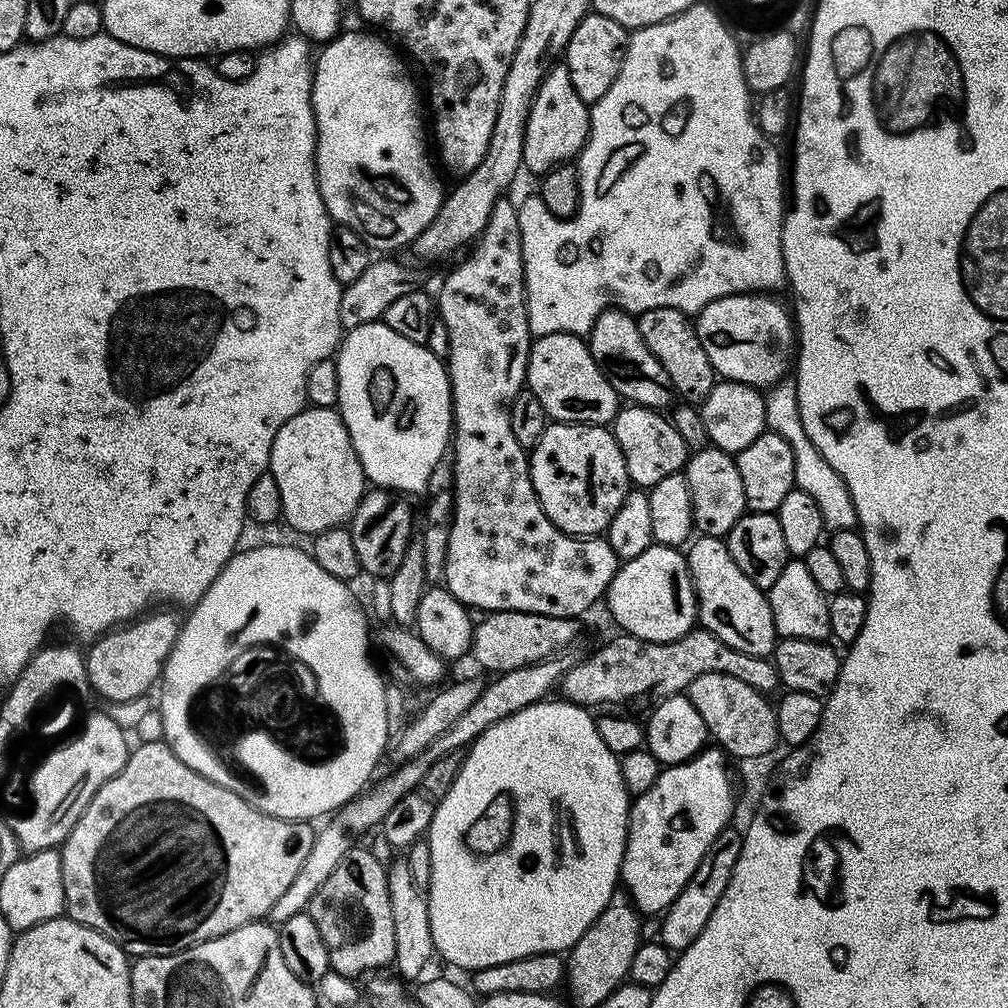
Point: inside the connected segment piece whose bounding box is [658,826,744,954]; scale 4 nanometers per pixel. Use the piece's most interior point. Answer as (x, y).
(686, 918)

